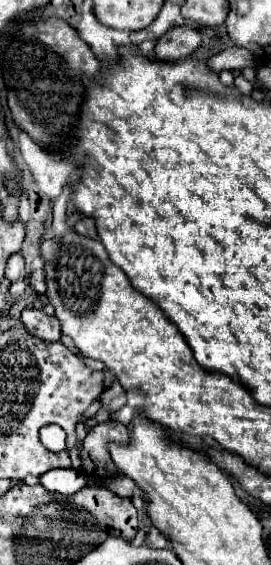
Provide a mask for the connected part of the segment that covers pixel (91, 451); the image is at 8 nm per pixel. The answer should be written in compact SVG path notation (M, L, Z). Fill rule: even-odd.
M105 421L105 423L95 425L83 441L81 471L85 475L93 475L93 477L117 475L117 469L107 451L107 443L111 443L111 441L125 443L127 439L129 439L129 431L121 423Z

